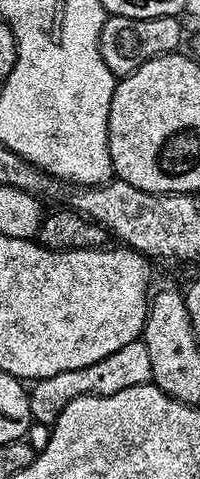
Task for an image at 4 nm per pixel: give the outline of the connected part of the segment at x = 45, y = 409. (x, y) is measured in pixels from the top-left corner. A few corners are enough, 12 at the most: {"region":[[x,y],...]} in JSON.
{"region":[[144,341],[90,366],[36,381],[33,421],[51,426],[77,397],[110,396],[151,379]]}

